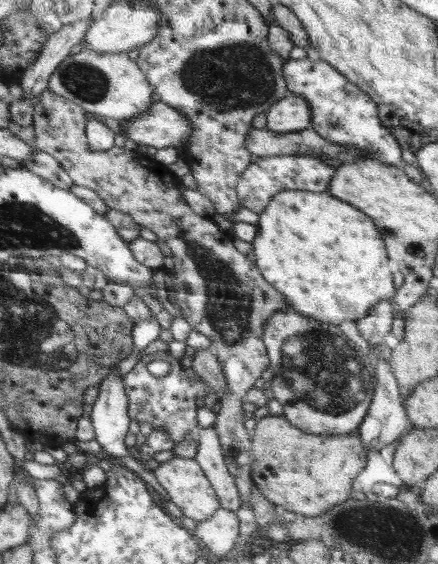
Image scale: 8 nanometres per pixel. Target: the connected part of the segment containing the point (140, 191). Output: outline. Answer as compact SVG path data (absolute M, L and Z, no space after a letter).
M51 90L45 91L36 106L34 128L37 139L35 144L41 151L59 159L77 184L96 190L110 208L128 212L136 222L151 229L171 249L174 264L170 270L173 274L175 302L181 308L182 317L191 325L192 330L198 330L206 336L211 350L223 367L227 391L220 398L221 410L217 414L213 428L219 435L228 470L235 476L240 501L242 504L250 504L253 488L252 435L244 426L247 415L242 405L244 397L254 388L255 381L261 378L263 371L271 366L268 350L263 342L264 326L275 312L289 309L287 300L283 294L279 294L271 284L267 284L261 278L255 262L235 250L233 240L231 240L234 236L231 236L231 231L221 229L212 218L197 216L196 211L185 204L184 196L181 196L180 190L177 190L175 186L175 176L165 168L165 165L153 162L153 157L138 150L127 150L125 146L115 146L111 150L91 149L88 139L90 118L87 117L87 113L88 110L76 102Z

